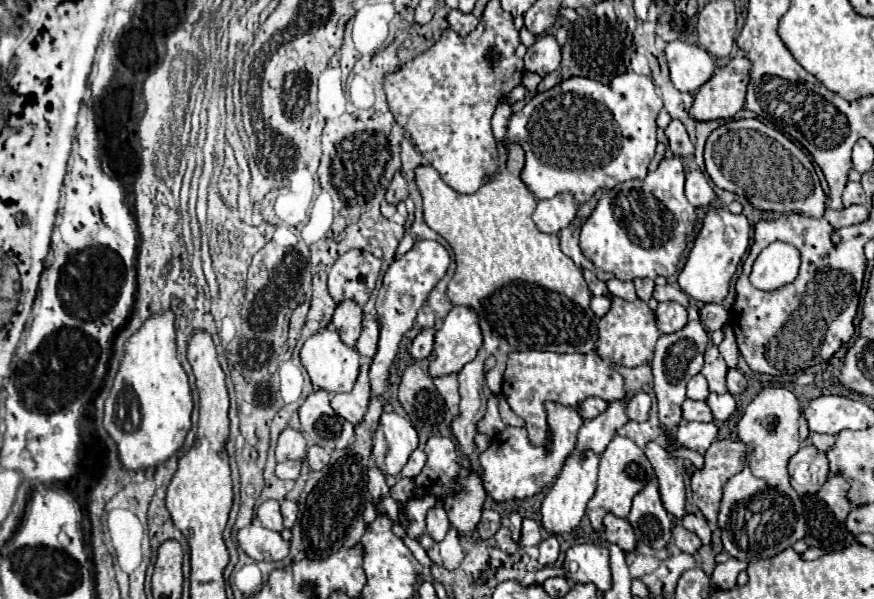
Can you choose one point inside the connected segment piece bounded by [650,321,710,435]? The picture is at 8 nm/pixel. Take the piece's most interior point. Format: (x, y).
(678, 356)

